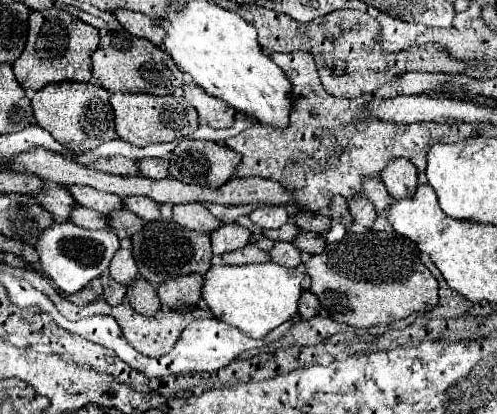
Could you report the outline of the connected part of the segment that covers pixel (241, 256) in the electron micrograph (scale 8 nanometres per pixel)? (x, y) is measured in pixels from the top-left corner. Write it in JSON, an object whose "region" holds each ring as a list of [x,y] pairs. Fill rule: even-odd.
{"region":[[[249,243],[245,245],[243,249],[237,249],[233,253],[225,253],[221,255],[221,259],[227,263],[227,265],[245,265],[245,263],[263,263],[263,261],[269,261],[267,253],[263,253],[257,245]]]}

